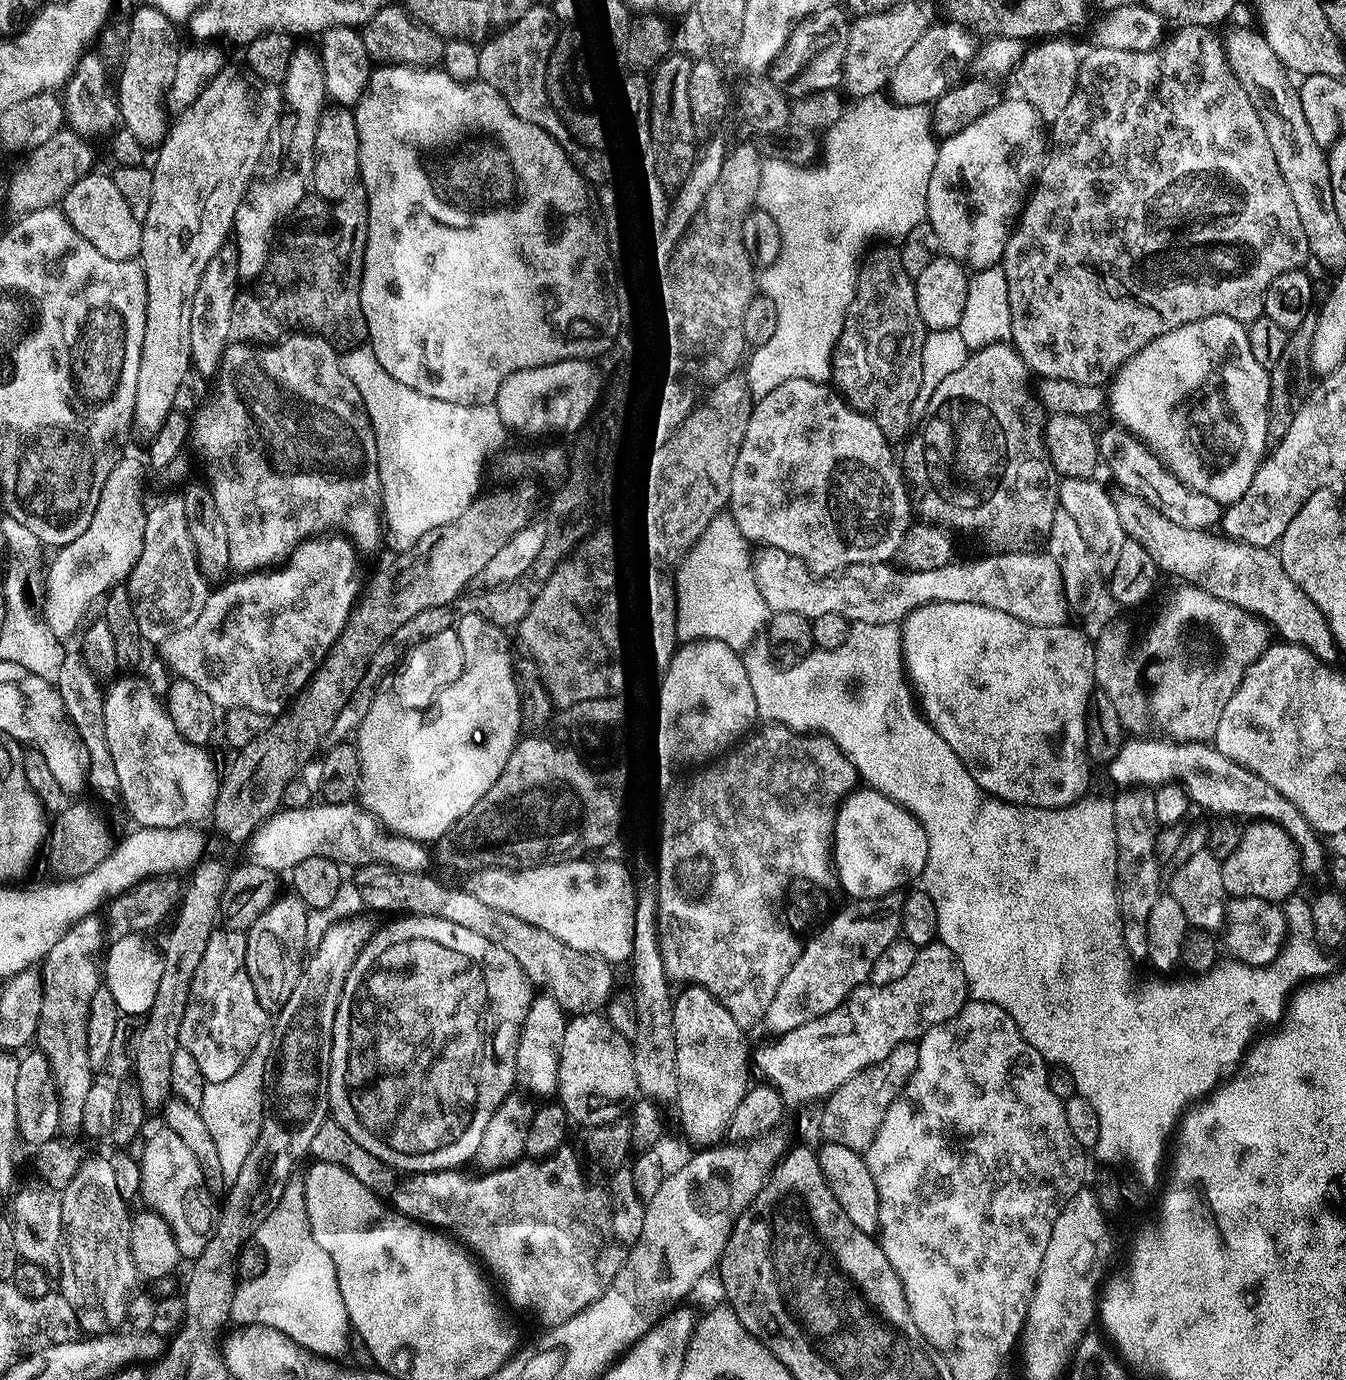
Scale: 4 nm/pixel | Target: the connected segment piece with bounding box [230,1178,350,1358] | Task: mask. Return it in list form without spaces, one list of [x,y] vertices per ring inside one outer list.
[[[303,1179],[288,1181],[282,1198],[278,1198],[274,1210],[266,1214],[254,1240],[266,1254],[268,1265],[258,1278],[243,1281],[237,1287],[232,1299],[231,1319],[236,1319],[242,1326],[270,1326],[319,1356],[343,1357],[350,1337],[346,1302],[342,1302],[342,1290],[338,1290],[334,1262],[330,1262],[330,1254],[318,1246],[314,1230],[310,1230]]]

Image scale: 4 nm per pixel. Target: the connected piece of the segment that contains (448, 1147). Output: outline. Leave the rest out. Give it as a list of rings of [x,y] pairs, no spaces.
[[[408,914],[398,920],[396,918],[393,924],[388,924],[385,928],[380,928],[372,937],[367,940],[361,947],[360,953],[356,956],[354,966],[350,970],[350,974],[346,978],[346,986],[342,990],[342,998],[338,1002],[338,1014],[334,1018],[334,1038],[332,1039],[332,1053],[330,1054],[330,1074],[328,1075],[328,1107],[330,1109],[331,1119],[338,1122],[338,1126],[342,1126],[342,1130],[346,1130],[346,1134],[350,1134],[350,1138],[354,1138],[354,1142],[358,1142],[358,1146],[363,1146],[365,1150],[370,1150],[370,1154],[374,1154],[374,1158],[382,1158],[382,1162],[393,1170],[401,1168],[404,1174],[415,1174],[417,1172],[443,1172],[445,1170],[456,1170],[467,1160],[471,1161],[476,1155],[478,1146],[482,1142],[482,1134],[486,1130],[486,1122],[490,1122],[490,1118],[494,1114],[494,1110],[498,1110],[498,1106],[510,1095],[516,1079],[516,1047],[520,1041],[520,1031],[524,1025],[524,1019],[528,1013],[528,1008],[534,999],[534,988],[530,983],[526,973],[520,967],[517,967],[513,955],[508,954],[502,946],[495,945],[487,938],[482,938],[479,934],[474,934],[471,930],[466,930],[465,926],[458,926],[455,922],[443,920],[440,917],[422,916]]]

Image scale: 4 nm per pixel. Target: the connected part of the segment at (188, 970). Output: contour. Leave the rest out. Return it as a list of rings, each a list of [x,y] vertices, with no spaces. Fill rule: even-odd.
[[[203,859],[191,869],[188,885],[183,885],[179,903],[180,914],[176,918],[168,937],[162,942],[162,978],[159,979],[153,1005],[143,1017],[141,1034],[134,1067],[134,1079],[142,1094],[145,1109],[163,1109],[172,1096],[170,1086],[170,1058],[178,1046],[178,1026],[186,1008],[188,995],[192,992],[192,979],[196,976],[206,942],[218,924],[220,899],[228,881],[229,865],[216,860]],[[217,920],[217,921],[216,921]]]

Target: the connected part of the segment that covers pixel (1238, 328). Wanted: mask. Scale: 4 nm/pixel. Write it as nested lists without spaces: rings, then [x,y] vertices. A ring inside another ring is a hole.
[[[1211,316],[1210,318],[1202,318],[1198,322],[1190,322],[1186,326],[1178,326],[1174,330],[1154,338],[1146,346],[1142,346],[1142,350],[1138,350],[1136,354],[1125,361],[1116,371],[1115,376],[1112,377],[1110,391],[1107,393],[1107,403],[1110,405],[1110,410],[1112,406],[1112,412],[1116,415],[1115,423],[1139,438],[1182,483],[1198,490],[1198,494],[1207,494],[1208,497],[1214,498],[1214,502],[1218,502],[1221,506],[1227,506],[1238,502],[1238,498],[1242,498],[1242,494],[1246,494],[1246,486],[1250,486],[1261,460],[1266,455],[1266,449],[1269,447],[1268,435],[1266,434],[1268,399],[1270,398],[1268,374],[1269,369],[1264,368],[1262,362],[1257,362],[1254,359],[1248,342],[1247,327],[1234,318]]]

